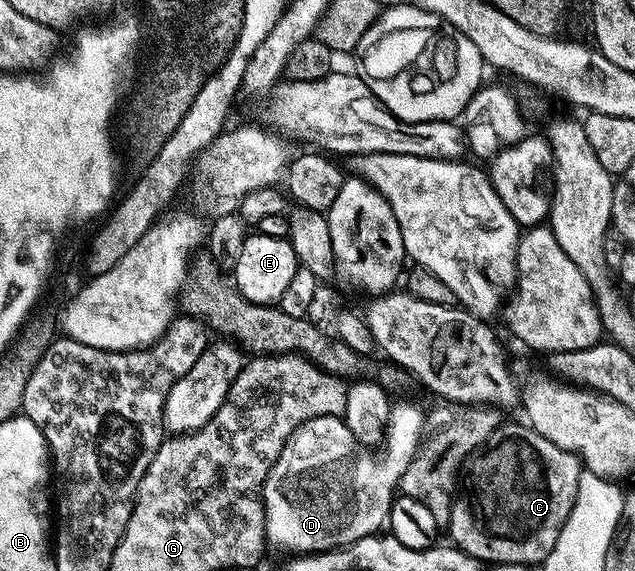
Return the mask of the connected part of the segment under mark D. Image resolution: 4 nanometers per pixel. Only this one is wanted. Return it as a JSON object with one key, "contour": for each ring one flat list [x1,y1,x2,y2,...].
{"contour":[[393,404,391,406,386,434,386,446,388,445,388,450,385,451,384,458,381,461,375,461,371,457,372,453,356,441,355,436,351,434,350,427,340,417,311,417,306,423,302,423,302,427,295,429,290,435,290,439,282,447,280,458,267,470,264,479,262,500,264,502,264,536,267,544,271,548,273,545,276,549,285,549,286,552,292,553,288,555,307,555,309,553,329,553,331,549,343,549,345,545,351,545,353,541,379,534,385,528,388,513,392,510,394,490,400,484,400,476,404,474,406,467,410,467,416,450,420,448,422,434,425,432,425,429,423,429,424,413,418,406]]}

